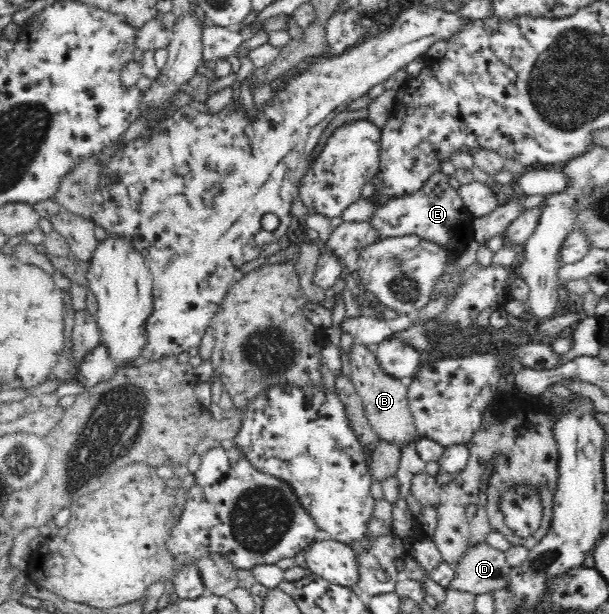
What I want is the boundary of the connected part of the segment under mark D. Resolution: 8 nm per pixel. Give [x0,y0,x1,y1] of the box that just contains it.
[450,542,510,595]

